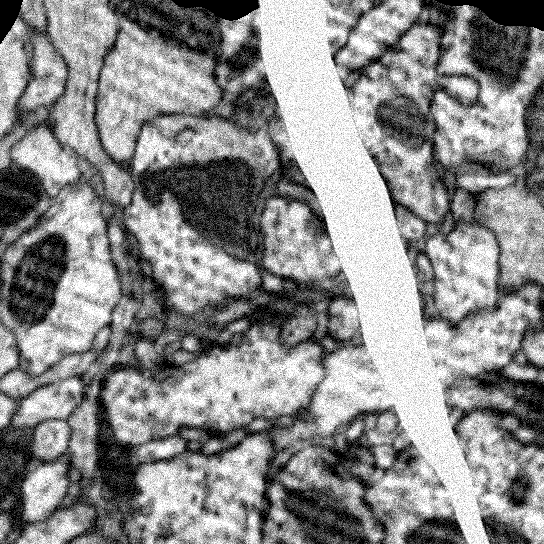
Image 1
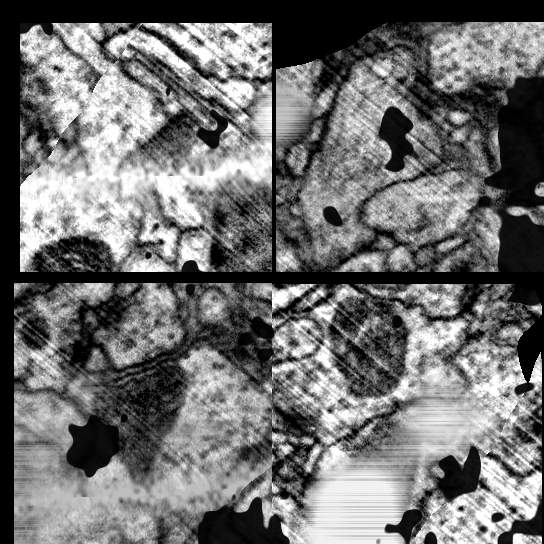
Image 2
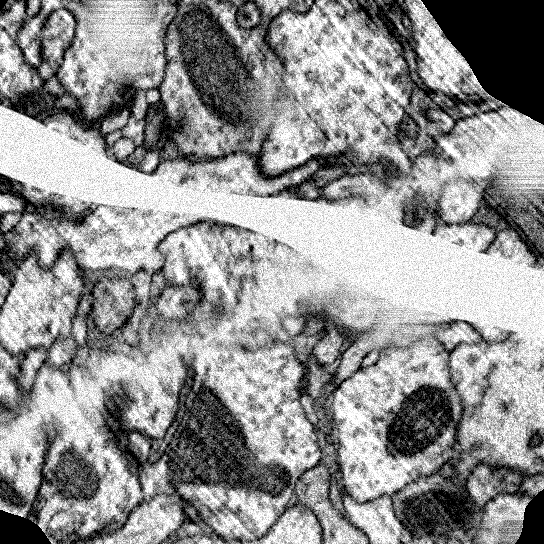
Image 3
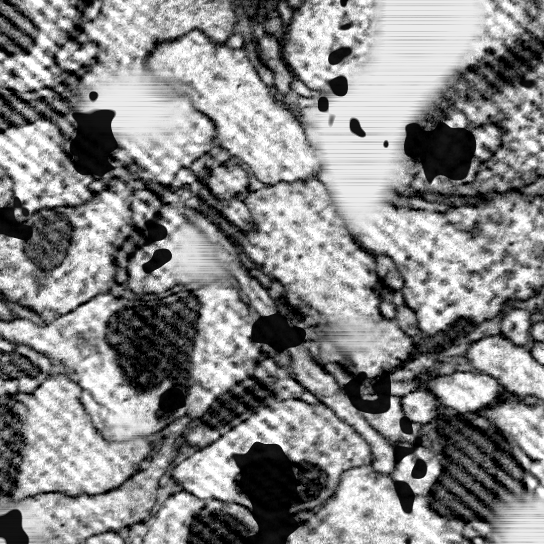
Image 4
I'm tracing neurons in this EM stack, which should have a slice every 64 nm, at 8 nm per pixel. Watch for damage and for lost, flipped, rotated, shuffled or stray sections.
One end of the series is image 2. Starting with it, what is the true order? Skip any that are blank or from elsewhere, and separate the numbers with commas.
2, 3, 1, 4

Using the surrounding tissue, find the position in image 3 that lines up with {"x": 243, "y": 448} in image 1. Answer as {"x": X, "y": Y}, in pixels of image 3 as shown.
{"x": 276, "y": 172}

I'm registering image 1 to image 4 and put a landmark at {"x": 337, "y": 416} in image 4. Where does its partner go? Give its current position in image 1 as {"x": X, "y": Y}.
{"x": 81, "y": 351}

